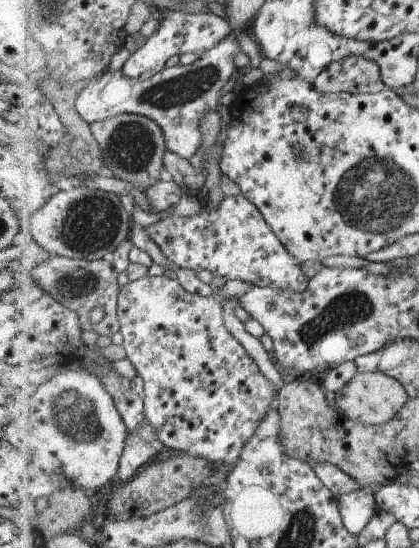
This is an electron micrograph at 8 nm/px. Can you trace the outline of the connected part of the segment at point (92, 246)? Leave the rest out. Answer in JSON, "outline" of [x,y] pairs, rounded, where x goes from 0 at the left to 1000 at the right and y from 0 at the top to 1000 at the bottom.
{"outline":[[[179,338],[165,349],[138,347],[91,387],[76,391],[76,436],[124,465],[174,473],[222,476],[260,469],[310,434],[313,414],[313,391],[289,356],[205,338]]]}

